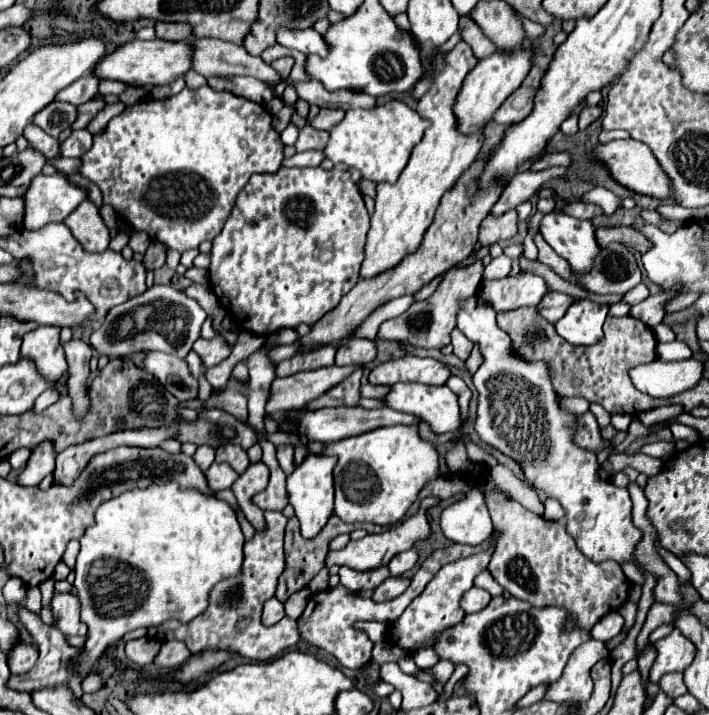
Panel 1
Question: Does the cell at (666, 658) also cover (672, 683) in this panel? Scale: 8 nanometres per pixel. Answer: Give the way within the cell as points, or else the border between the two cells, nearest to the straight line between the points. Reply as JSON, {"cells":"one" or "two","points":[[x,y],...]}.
{"cells":"two","points":[[658,684],[663,679],[663,676],[666,676],[667,674],[673,672],[684,673]]}

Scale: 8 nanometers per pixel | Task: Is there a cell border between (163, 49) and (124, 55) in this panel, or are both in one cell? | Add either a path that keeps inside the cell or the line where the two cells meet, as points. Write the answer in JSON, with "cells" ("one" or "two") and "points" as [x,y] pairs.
{"cells":"one","points":[[148,59]]}

